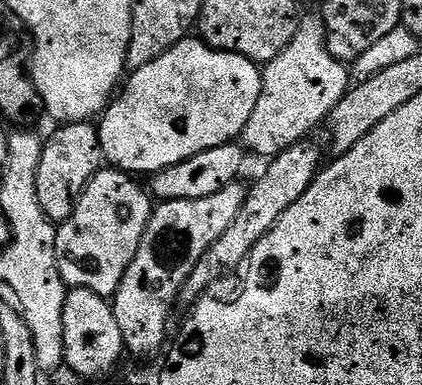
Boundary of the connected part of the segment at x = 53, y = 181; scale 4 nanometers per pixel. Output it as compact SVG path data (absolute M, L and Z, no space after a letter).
M92 121L70 122L56 127L53 135L44 139L42 148L42 159L39 160L38 179L35 180L36 191L39 196L39 208L55 224L60 224L71 216L71 212L77 203L77 197L84 192L87 184L94 178L98 170L103 166L103 155L101 153L101 141L97 135L98 127Z

